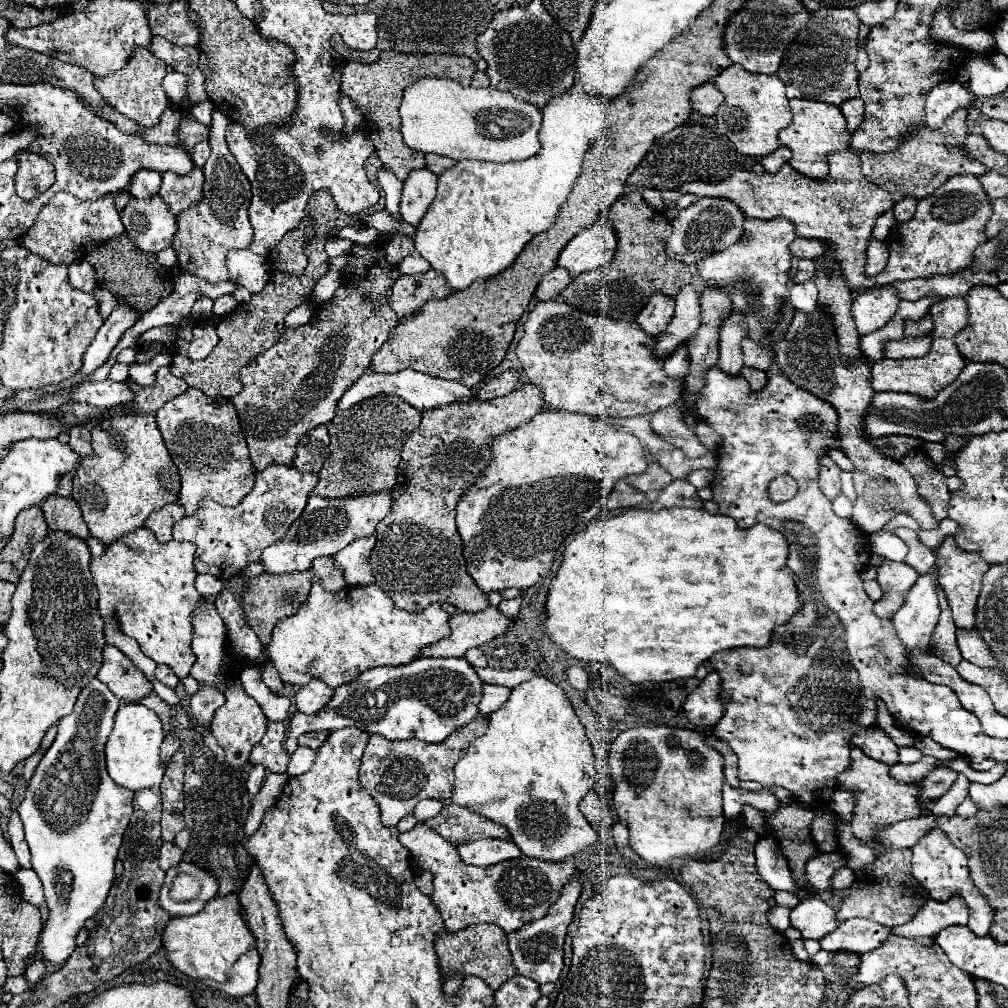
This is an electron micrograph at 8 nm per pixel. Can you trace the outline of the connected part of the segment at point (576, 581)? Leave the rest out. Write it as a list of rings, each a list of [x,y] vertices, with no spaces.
[[[641,508],[627,510],[613,518],[589,522],[575,536],[575,540],[563,550],[561,566],[549,584],[549,594],[545,600],[547,618],[543,620],[543,626],[551,642],[563,648],[569,656],[583,662],[609,662],[613,670],[619,676],[627,678],[631,684],[643,684],[649,680],[669,682],[677,678],[691,678],[695,676],[697,666],[709,660],[715,652],[721,652],[727,648],[739,648],[739,646],[767,646],[773,628],[777,624],[785,624],[799,610],[801,602],[799,602],[791,572],[787,572],[785,560],[787,560],[787,542],[783,534],[765,524],[755,524],[747,530],[741,530],[737,528],[735,520],[727,516],[709,514],[707,510],[693,510],[693,508],[671,508],[671,510],[661,508],[657,512],[641,510]]]

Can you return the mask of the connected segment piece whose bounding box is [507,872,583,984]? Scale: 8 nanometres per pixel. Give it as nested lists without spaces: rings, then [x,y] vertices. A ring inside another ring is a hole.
[[[577,872],[561,890],[559,900],[547,910],[547,914],[541,920],[533,920],[527,926],[523,926],[521,930],[517,930],[515,934],[509,934],[509,950],[513,954],[513,964],[517,968],[517,972],[521,976],[527,976],[531,980],[535,980],[537,984],[545,984],[545,982],[555,982],[563,970],[563,942],[567,936],[567,928],[573,920],[573,910],[575,904],[581,896],[581,872]]]

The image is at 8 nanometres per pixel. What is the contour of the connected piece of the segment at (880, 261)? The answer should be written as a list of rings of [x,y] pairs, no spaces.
[[[871,238],[869,248],[867,248],[867,266],[865,266],[865,274],[869,278],[877,276],[887,264],[887,244],[885,242],[877,242]]]

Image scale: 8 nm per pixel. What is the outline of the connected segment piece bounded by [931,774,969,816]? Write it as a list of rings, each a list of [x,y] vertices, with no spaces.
[[[959,774],[953,786],[939,800],[933,802],[931,814],[933,816],[953,816],[957,806],[967,798],[967,788],[969,788],[969,780],[963,774]]]

